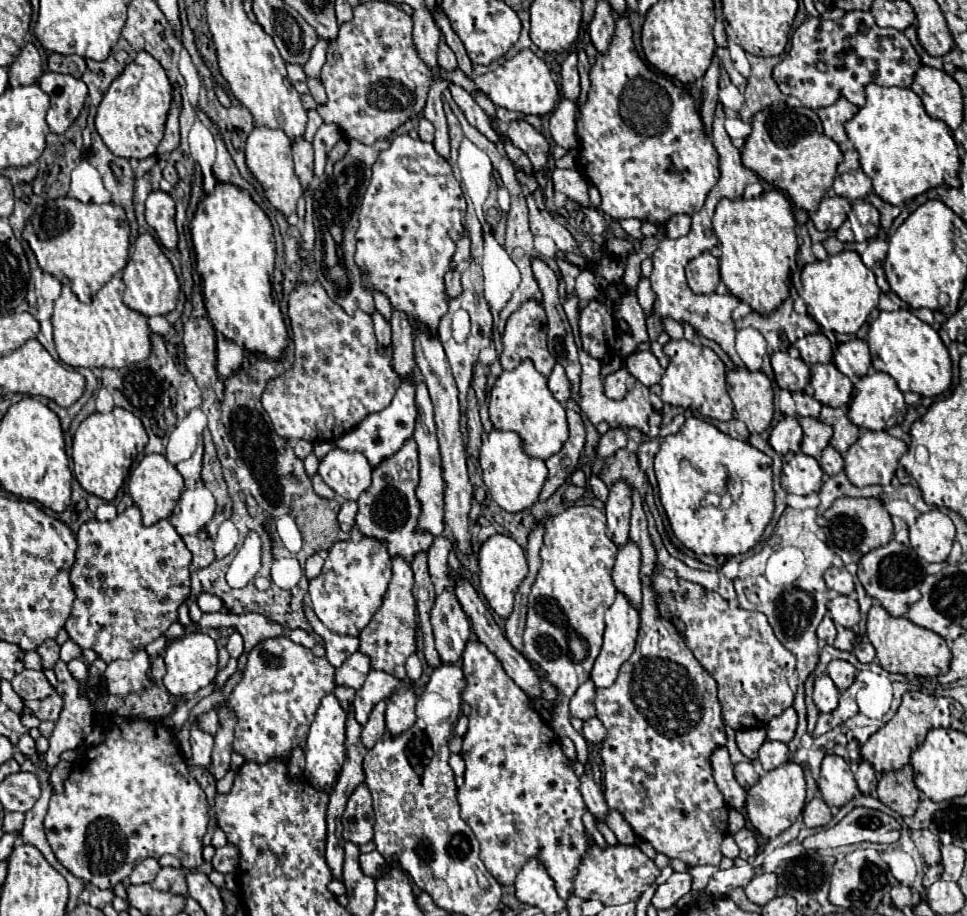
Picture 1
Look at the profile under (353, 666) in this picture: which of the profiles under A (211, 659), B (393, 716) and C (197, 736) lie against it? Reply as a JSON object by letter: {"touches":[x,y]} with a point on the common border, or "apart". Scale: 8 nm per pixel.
{"A":"apart","B":"apart","C":"apart"}

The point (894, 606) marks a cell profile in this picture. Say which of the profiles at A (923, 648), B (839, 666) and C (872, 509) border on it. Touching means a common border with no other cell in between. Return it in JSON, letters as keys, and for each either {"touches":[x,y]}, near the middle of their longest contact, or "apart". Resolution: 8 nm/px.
{"A":{"touches":[887,611]},"B":"apart","C":{"touches":[874,548]}}

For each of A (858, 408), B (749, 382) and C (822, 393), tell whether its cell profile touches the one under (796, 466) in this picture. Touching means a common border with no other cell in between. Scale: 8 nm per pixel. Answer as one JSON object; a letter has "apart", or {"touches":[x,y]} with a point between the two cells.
{"A":"apart","B":"apart","C":"apart"}

